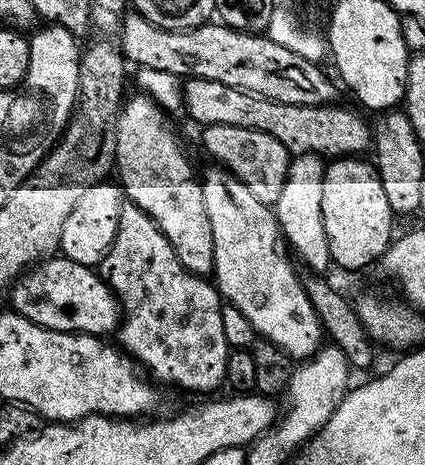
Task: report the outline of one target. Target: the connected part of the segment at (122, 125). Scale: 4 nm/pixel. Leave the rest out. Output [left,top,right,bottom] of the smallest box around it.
[115,96,214,278]

